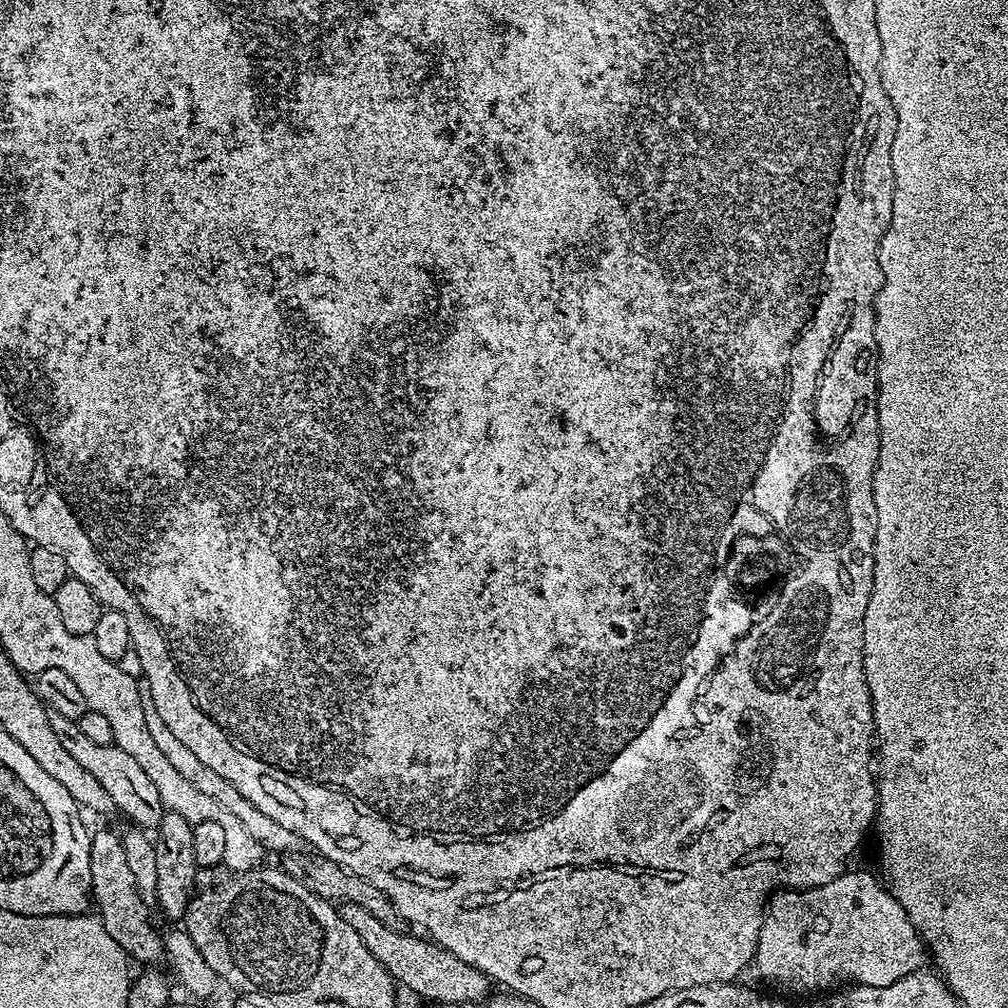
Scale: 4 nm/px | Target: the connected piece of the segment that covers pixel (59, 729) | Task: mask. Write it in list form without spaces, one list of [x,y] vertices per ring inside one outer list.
[[[49,711],[48,717],[50,726],[54,726],[54,734],[58,734],[58,739],[62,742],[62,747],[70,750],[72,757],[78,761],[78,766],[82,766],[86,774],[94,774],[94,778],[102,782],[106,794],[114,798],[117,813],[125,812],[132,819],[129,821],[133,825],[145,830],[156,830],[166,809],[162,798],[158,798],[158,790],[154,787],[154,782],[150,782],[150,777],[142,771],[142,766],[138,766],[138,762],[134,762],[134,758],[130,758],[126,750],[116,747],[115,743],[102,746],[99,742],[90,742],[90,738],[82,734],[77,721],[62,718],[62,714],[53,711]]]

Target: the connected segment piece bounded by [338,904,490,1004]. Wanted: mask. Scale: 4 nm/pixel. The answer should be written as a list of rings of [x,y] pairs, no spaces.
[[[340,904],[338,911],[395,983],[400,986],[405,984],[414,995],[421,996],[424,1000],[437,1000],[440,1004],[476,1004],[489,995],[490,981],[486,973],[462,962],[462,958],[450,954],[450,950],[446,950],[441,944],[423,935],[411,936],[410,933],[404,932],[405,930],[386,926],[378,922],[374,914],[362,910],[362,906]]]

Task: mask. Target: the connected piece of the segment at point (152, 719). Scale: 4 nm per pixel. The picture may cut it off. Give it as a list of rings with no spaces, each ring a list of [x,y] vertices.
[[[146,682],[140,684],[140,697],[142,698],[142,710],[146,714],[146,726],[150,730],[150,735],[154,738],[154,743],[158,745],[158,750],[162,750],[163,756],[174,765],[174,770],[178,770],[178,774],[182,774],[182,778],[187,778],[197,790],[202,790],[202,794],[214,798],[214,802],[221,803],[226,810],[230,811],[230,814],[240,818],[242,826],[253,835],[256,842],[262,844],[265,851],[280,852],[279,854],[307,851],[308,845],[301,836],[294,834],[293,831],[287,830],[286,827],[267,817],[252,802],[243,798],[242,794],[230,785],[230,782],[226,782],[215,770],[210,770],[210,766],[205,766],[190,749],[182,746],[182,742],[178,742],[178,738],[171,732],[170,726],[166,726],[166,722],[162,722],[162,717],[159,716],[158,710],[154,706],[150,686]]]

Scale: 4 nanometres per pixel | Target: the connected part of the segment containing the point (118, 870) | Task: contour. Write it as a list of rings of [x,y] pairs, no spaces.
[[[112,832],[91,833],[90,874],[92,875],[92,900],[100,921],[106,926],[106,934],[122,946],[124,953],[140,966],[156,966],[165,959],[164,942],[161,933],[148,925],[149,905],[142,902],[138,886],[134,886],[134,877],[129,869],[126,853],[122,851],[119,835]]]

